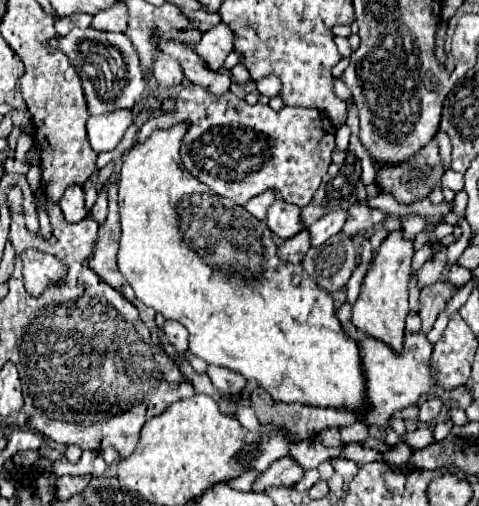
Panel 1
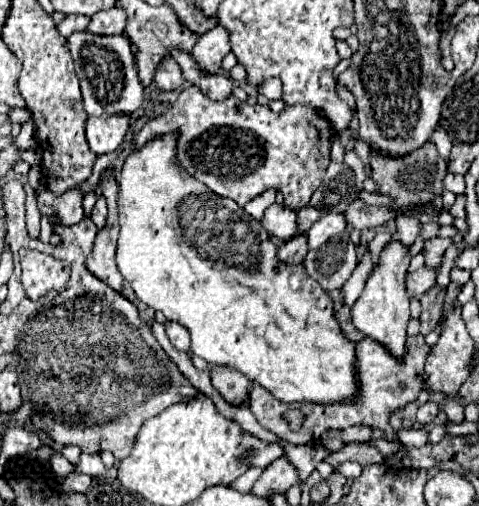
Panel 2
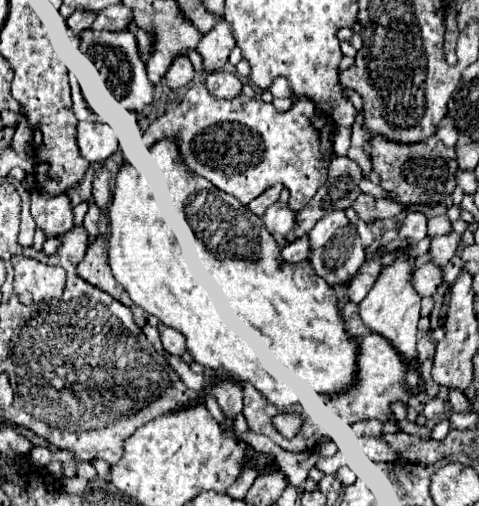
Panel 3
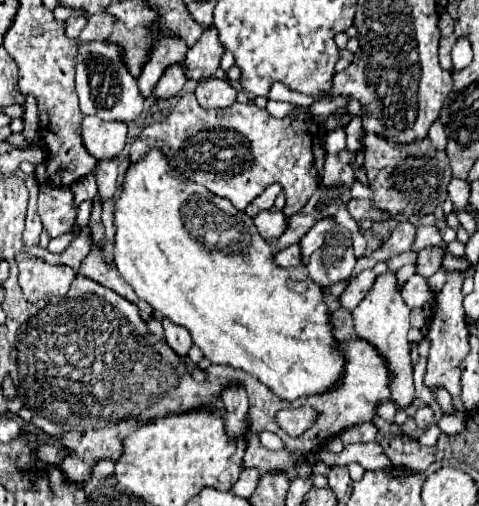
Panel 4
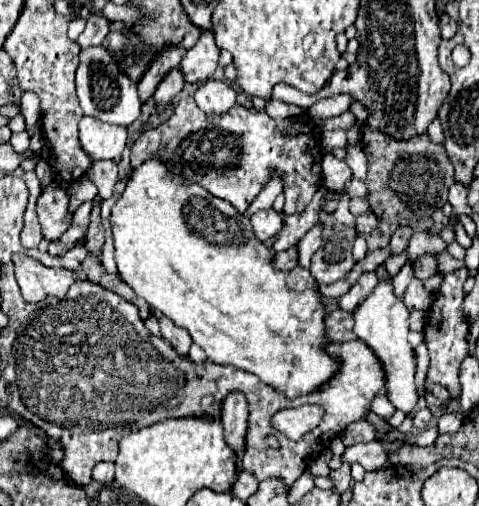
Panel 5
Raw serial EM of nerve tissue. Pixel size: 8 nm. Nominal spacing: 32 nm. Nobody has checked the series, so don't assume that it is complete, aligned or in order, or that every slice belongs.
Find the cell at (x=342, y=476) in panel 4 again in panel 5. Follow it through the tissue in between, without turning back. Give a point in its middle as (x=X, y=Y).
(x=341, y=478)

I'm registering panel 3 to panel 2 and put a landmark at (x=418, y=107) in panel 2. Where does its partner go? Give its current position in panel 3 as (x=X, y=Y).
(x=424, y=102)

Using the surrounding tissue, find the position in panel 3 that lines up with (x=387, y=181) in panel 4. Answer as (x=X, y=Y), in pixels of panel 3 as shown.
(x=395, y=175)

